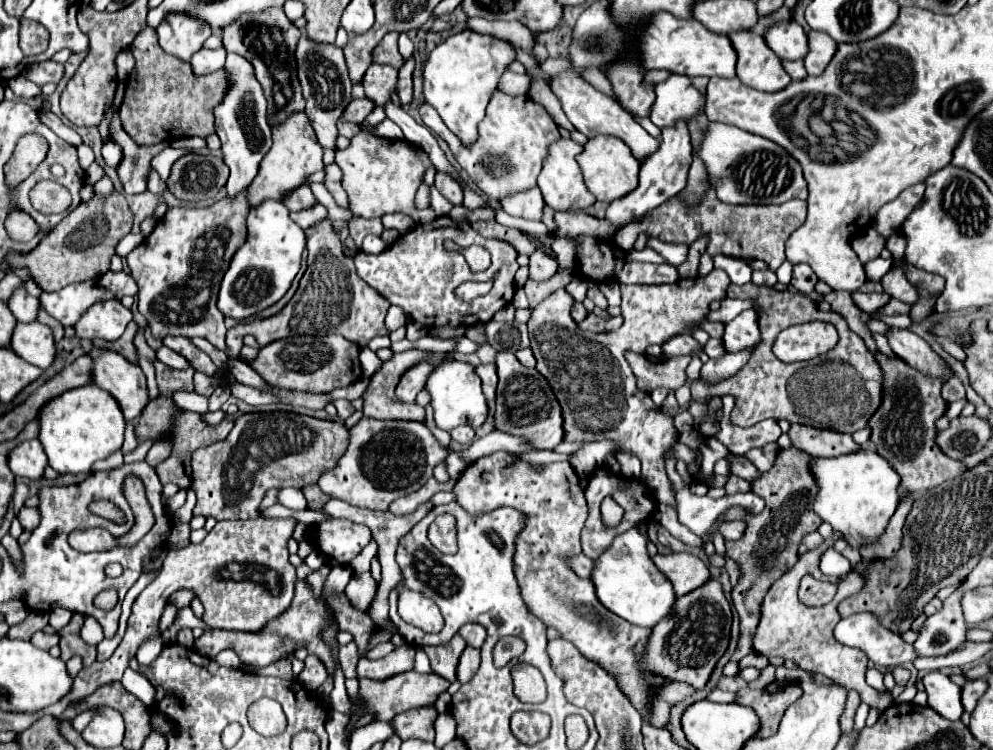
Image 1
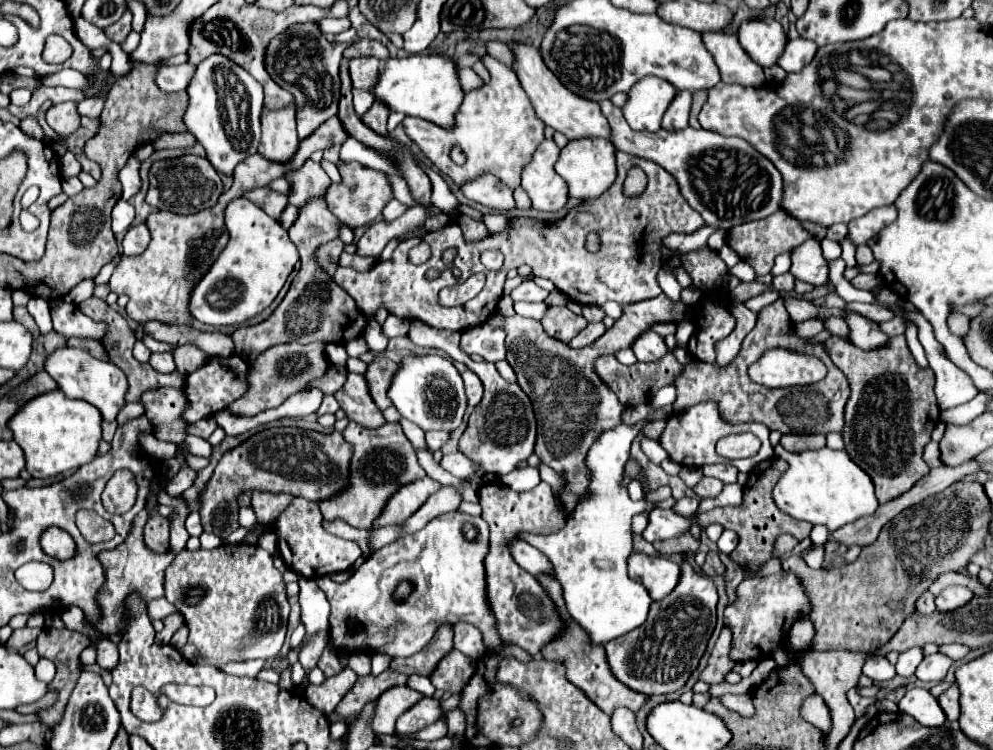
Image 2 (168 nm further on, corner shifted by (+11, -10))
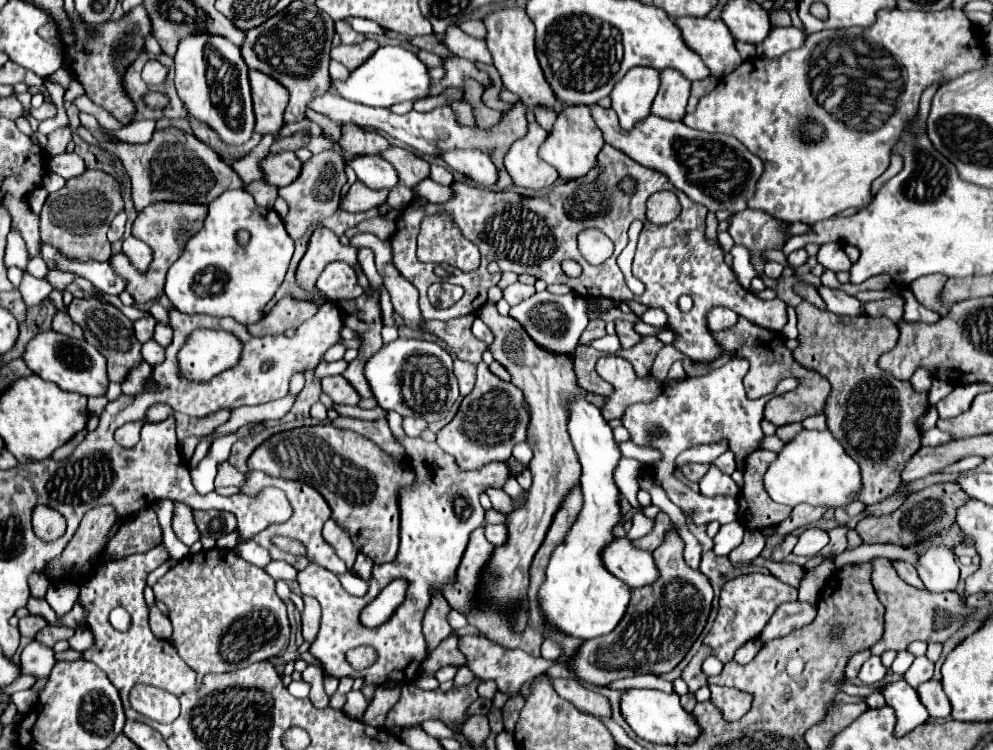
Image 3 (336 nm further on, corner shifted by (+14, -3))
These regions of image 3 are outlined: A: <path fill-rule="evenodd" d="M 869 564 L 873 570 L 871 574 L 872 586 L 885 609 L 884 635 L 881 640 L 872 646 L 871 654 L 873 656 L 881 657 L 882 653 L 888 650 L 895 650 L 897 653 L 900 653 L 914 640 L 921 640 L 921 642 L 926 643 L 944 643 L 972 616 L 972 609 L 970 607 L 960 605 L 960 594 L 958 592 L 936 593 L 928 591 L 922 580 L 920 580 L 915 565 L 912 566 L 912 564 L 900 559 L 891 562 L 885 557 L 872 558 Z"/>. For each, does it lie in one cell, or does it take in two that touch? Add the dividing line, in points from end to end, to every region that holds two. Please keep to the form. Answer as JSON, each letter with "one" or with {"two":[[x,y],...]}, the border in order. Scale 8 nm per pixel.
{"A":{"two":[[892,562],[892,567],[907,583],[918,588],[924,587]]}}

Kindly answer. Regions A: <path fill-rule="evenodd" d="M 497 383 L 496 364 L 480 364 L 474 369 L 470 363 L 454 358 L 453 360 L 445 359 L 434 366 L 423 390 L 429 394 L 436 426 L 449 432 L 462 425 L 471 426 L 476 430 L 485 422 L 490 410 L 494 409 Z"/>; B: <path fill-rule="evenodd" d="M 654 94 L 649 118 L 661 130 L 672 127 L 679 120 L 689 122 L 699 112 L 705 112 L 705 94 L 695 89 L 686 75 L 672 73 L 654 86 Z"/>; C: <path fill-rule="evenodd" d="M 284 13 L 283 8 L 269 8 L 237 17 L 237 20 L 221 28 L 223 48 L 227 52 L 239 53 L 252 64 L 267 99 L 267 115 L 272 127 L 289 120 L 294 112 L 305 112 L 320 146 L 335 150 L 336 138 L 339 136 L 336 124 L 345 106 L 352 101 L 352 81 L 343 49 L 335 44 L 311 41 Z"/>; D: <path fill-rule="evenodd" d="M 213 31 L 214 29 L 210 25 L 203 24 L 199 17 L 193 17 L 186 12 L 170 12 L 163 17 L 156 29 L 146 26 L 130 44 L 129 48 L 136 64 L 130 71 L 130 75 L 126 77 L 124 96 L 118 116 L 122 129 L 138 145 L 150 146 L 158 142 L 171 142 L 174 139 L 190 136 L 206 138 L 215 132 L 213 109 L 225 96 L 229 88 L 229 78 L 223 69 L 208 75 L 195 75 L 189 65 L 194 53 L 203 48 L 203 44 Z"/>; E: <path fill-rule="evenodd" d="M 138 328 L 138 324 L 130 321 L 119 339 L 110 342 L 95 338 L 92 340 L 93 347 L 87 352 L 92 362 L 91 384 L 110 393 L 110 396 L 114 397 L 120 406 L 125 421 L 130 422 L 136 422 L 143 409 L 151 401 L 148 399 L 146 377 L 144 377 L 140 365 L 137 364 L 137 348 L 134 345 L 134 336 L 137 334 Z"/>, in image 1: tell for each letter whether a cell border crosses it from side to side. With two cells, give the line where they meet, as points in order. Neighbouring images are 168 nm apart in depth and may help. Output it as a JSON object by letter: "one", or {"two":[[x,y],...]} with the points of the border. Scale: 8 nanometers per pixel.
{"A":{"two":[[475,369],[474,371],[480,380],[482,394],[489,410]]},"B":"one","C":{"two":[[304,33],[297,41],[293,55],[296,62],[296,76],[305,100],[305,111]]},"D":{"two":[[155,29],[157,43],[166,52],[188,62]]},"E":{"two":[[93,347],[111,348],[128,360],[136,362]]}}

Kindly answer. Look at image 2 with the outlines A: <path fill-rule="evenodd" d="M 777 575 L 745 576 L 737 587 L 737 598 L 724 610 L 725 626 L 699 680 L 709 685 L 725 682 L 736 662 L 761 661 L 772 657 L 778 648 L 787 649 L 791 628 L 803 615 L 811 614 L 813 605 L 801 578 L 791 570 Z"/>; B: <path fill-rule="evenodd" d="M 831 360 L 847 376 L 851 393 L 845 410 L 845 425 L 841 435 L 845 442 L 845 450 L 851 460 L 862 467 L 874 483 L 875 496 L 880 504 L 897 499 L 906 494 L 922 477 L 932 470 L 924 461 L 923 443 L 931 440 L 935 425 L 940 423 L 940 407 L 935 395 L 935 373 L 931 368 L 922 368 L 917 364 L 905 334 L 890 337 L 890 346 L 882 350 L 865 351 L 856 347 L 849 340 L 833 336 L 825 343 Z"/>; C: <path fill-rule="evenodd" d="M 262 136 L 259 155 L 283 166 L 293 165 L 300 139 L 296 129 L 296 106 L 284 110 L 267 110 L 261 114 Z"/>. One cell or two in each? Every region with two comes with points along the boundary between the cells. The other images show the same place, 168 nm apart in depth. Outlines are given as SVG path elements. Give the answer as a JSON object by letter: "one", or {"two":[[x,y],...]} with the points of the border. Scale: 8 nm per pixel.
{"A":{"two":[[725,626],[727,625],[731,631],[729,656],[735,662]]},"B":"one","C":"one"}

